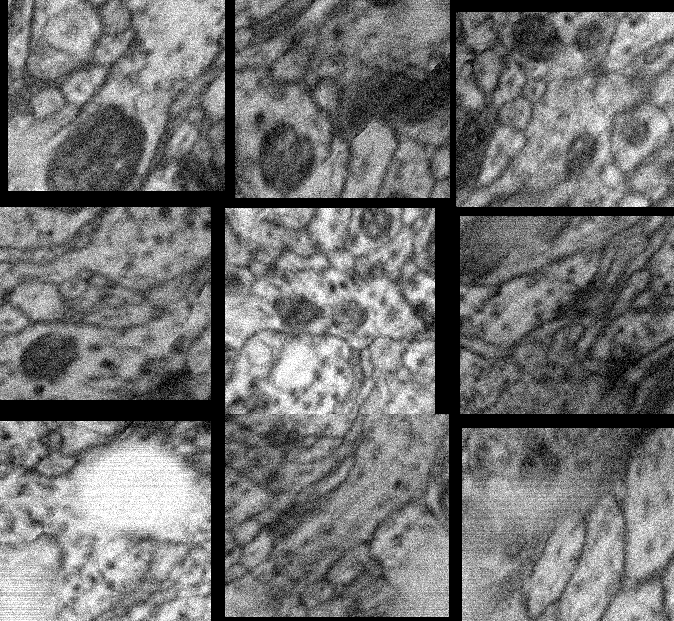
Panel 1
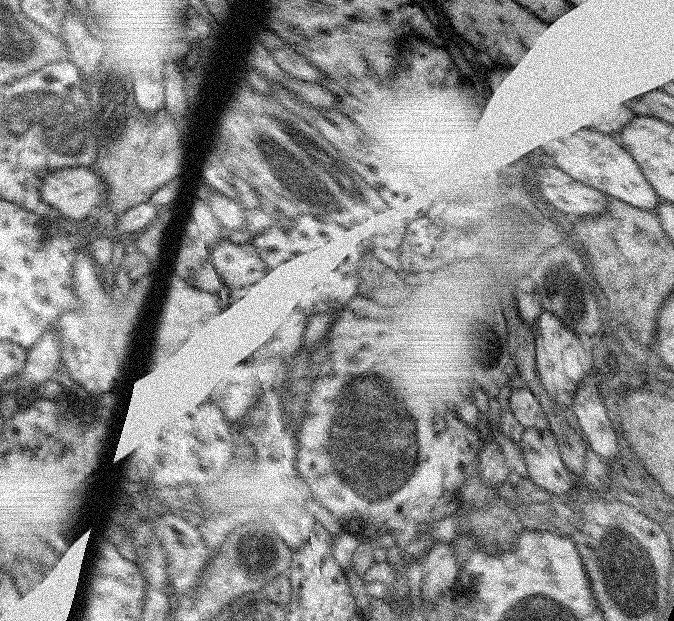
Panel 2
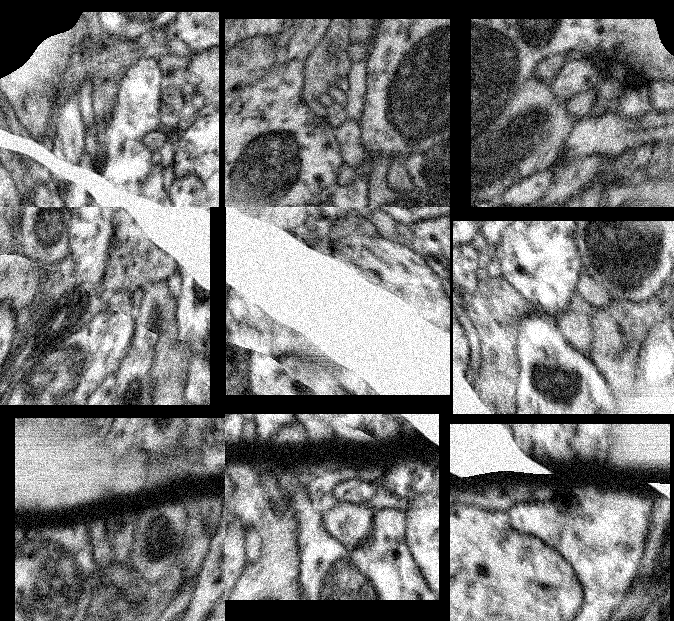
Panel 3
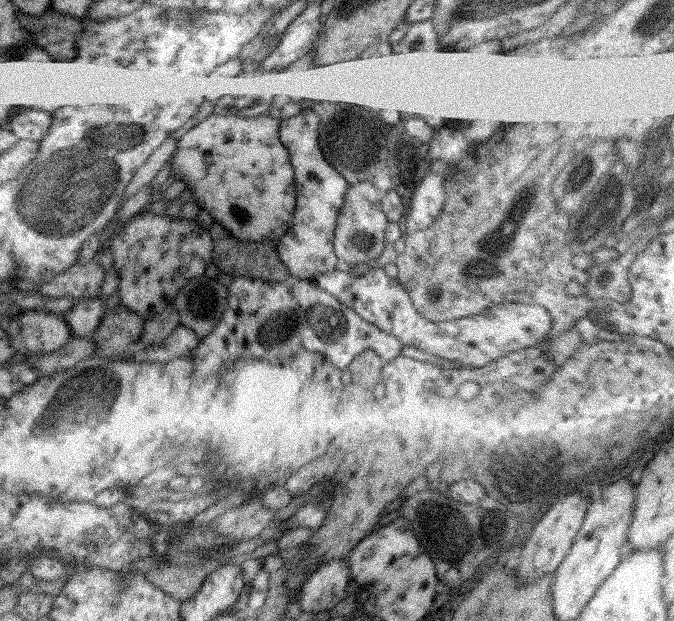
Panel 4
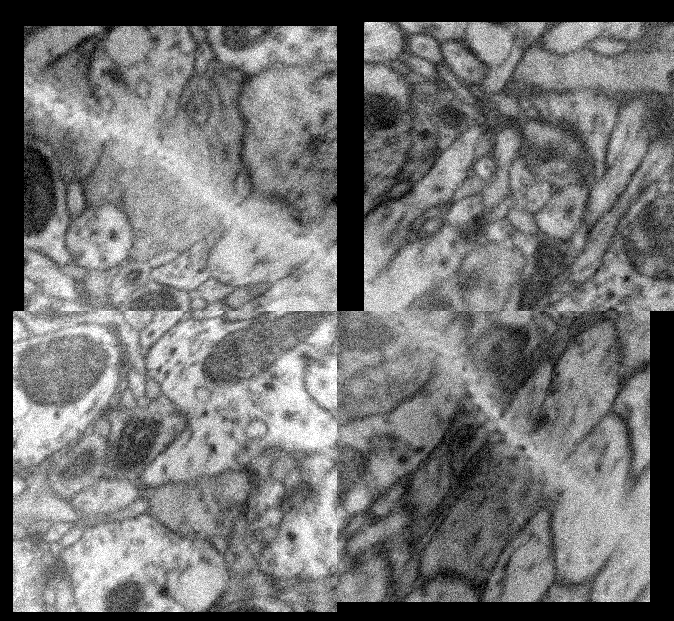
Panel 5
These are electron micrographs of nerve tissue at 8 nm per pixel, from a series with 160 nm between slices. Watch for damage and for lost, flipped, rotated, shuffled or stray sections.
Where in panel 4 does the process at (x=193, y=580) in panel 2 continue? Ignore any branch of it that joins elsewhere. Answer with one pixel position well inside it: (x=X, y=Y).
(x=81, y=282)

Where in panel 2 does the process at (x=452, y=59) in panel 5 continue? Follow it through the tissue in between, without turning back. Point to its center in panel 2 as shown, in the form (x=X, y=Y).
(x=74, y=192)

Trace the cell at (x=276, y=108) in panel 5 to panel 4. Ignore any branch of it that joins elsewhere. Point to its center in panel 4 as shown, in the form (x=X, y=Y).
(x=320, y=186)

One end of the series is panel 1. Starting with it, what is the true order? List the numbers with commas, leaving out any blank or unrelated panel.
1, 4, 2, 3, 5

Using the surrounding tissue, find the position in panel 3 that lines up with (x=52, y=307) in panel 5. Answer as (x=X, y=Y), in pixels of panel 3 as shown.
(x=557, y=151)

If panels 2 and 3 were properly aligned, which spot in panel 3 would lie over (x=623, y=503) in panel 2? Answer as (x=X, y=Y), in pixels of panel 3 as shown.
(x=106, y=21)

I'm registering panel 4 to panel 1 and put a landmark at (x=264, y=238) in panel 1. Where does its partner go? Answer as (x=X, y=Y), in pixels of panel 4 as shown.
(x=248, y=247)

